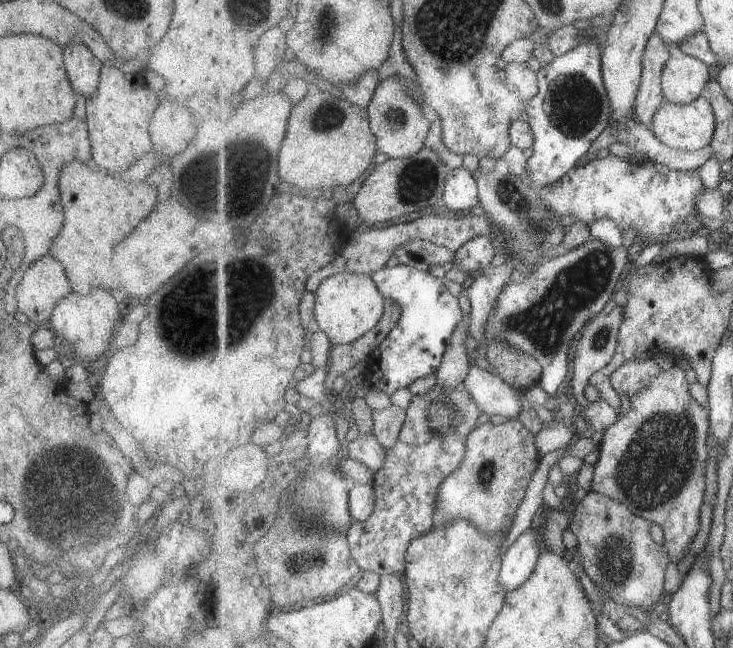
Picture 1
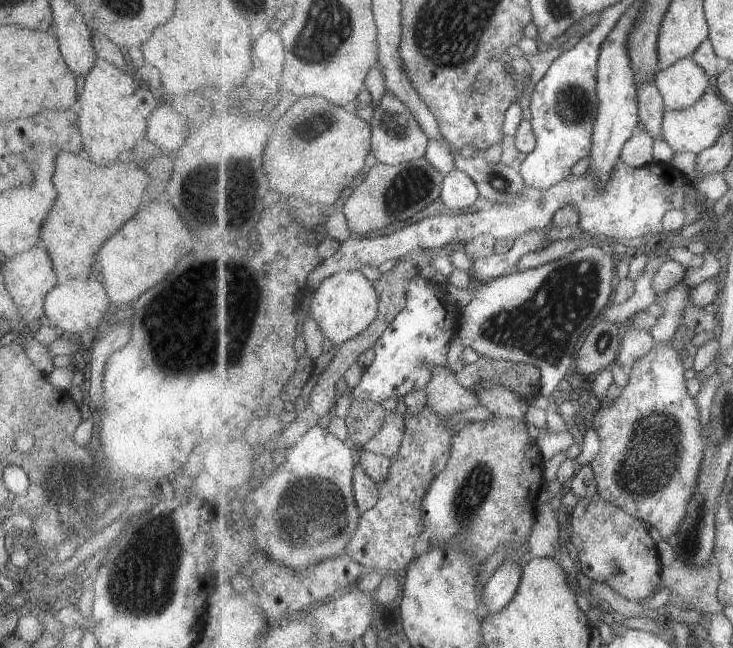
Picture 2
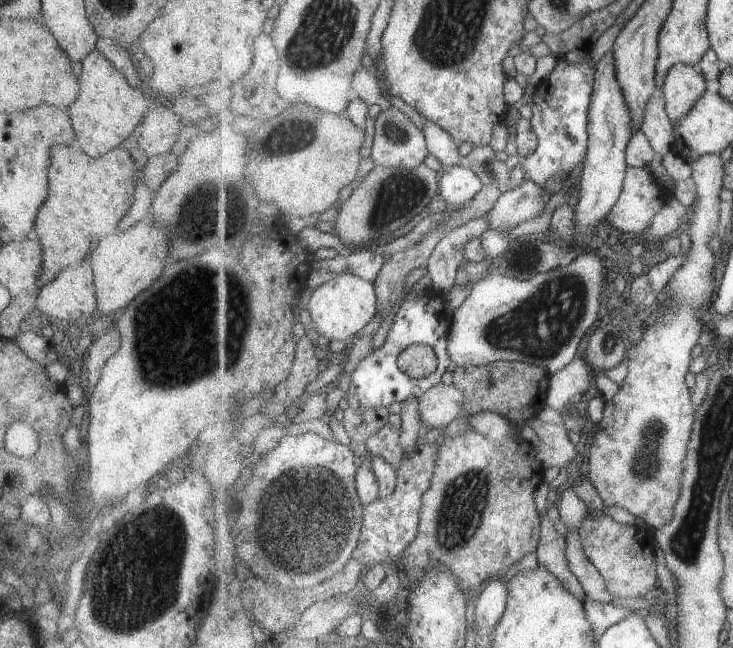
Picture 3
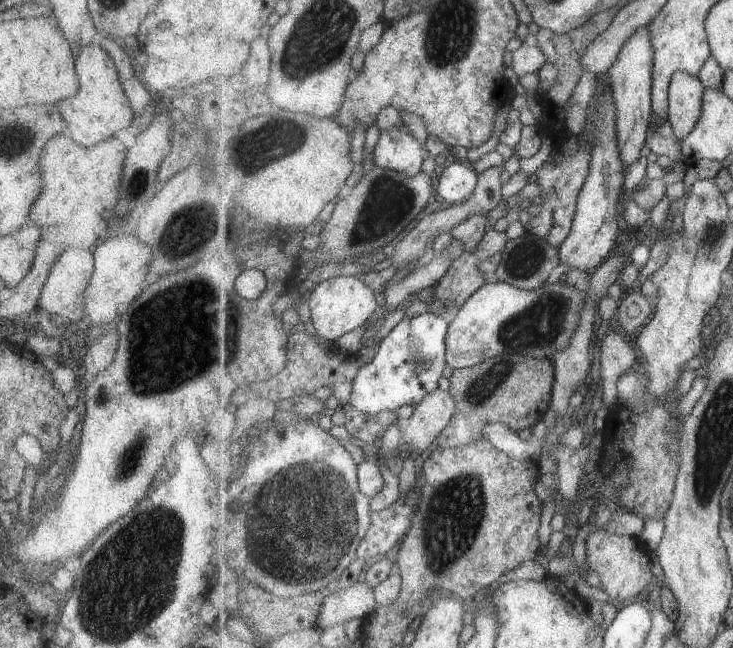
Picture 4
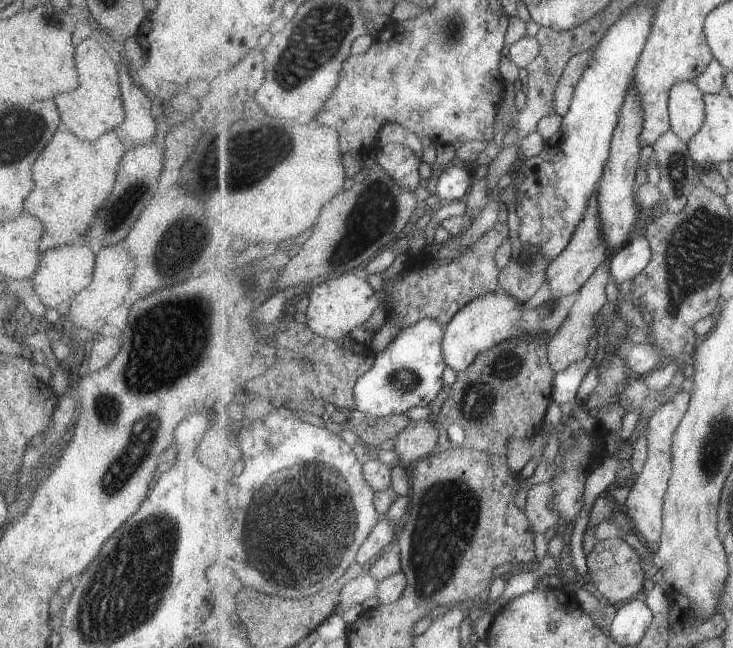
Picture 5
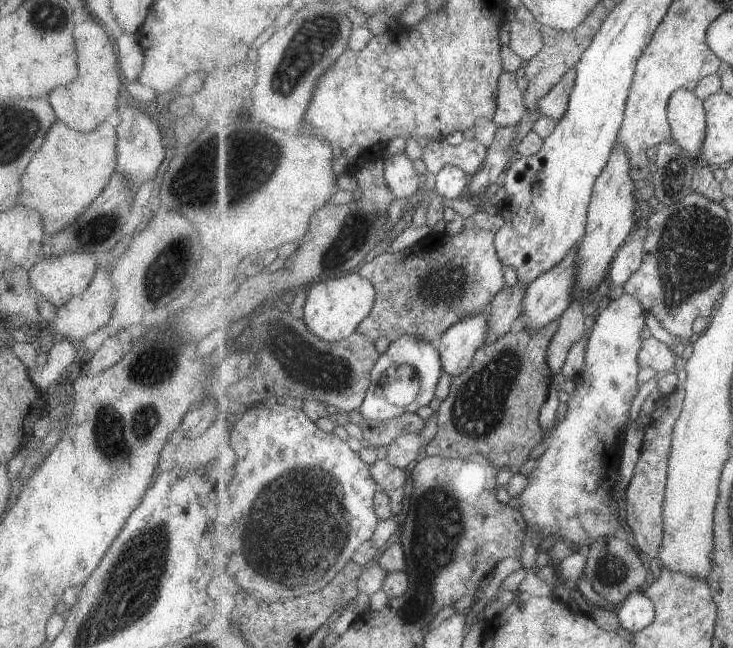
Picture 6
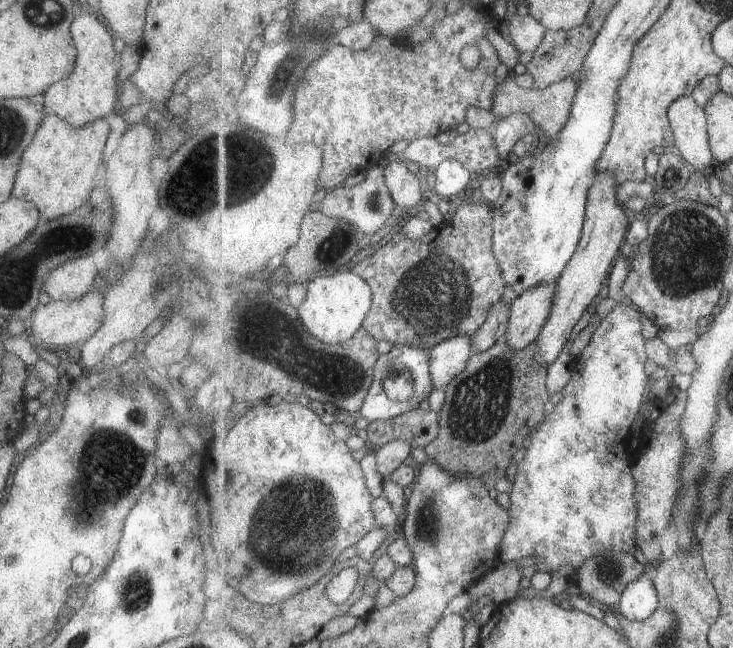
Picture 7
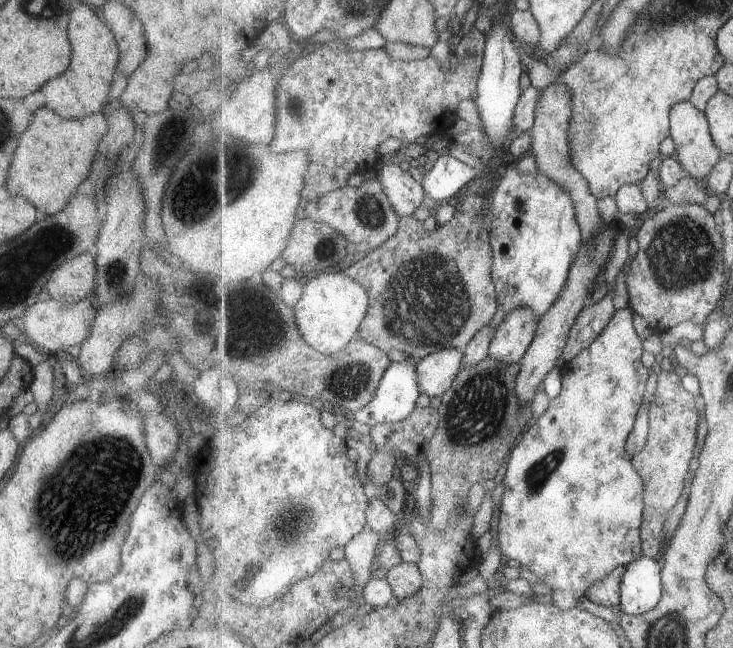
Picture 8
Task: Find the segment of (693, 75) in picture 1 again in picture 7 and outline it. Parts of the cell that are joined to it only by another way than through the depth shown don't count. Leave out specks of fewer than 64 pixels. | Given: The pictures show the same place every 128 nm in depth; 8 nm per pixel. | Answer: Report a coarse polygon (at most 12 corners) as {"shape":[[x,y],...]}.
{"shape":[[693,95],[669,107],[679,152],[710,172],[708,114]]}

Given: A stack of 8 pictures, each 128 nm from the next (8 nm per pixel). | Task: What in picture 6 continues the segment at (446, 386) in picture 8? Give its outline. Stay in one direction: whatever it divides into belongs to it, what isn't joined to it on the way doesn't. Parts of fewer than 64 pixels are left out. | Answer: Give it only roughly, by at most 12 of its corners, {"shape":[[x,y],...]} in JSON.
{"shape":[[489,312],[465,317],[436,344],[446,373],[472,365]]}

